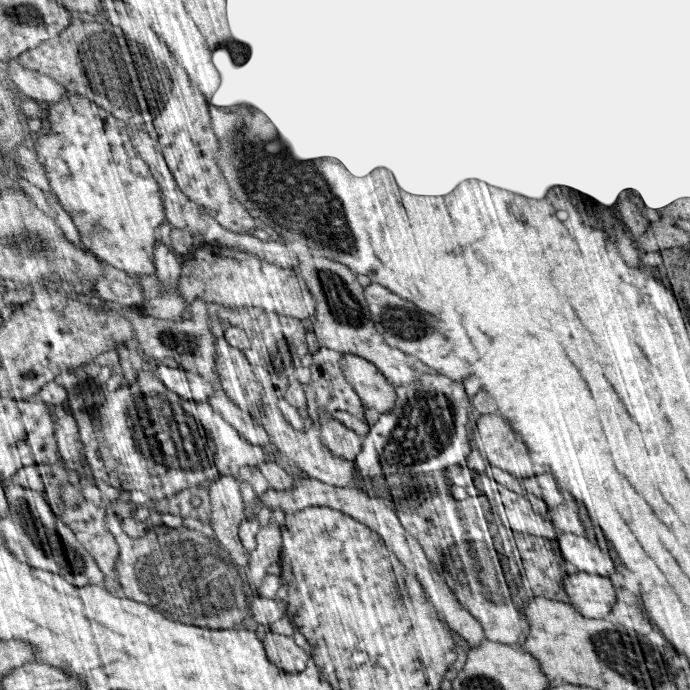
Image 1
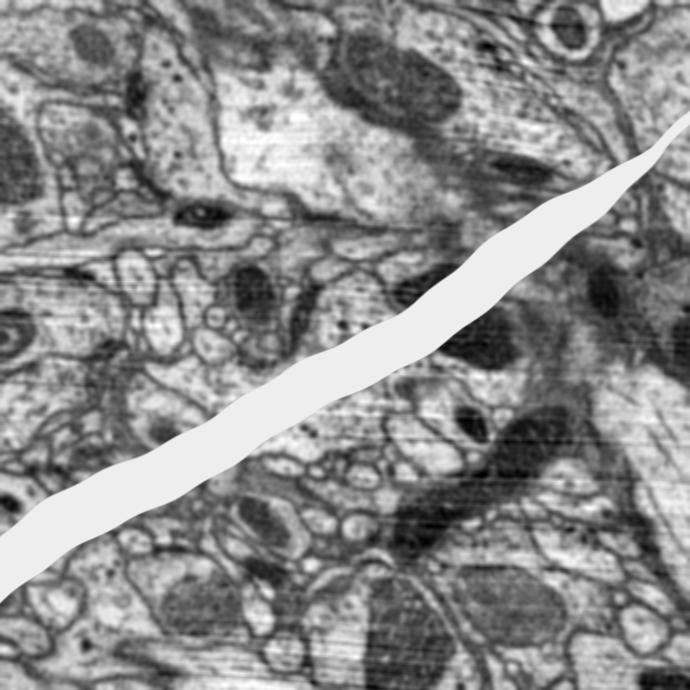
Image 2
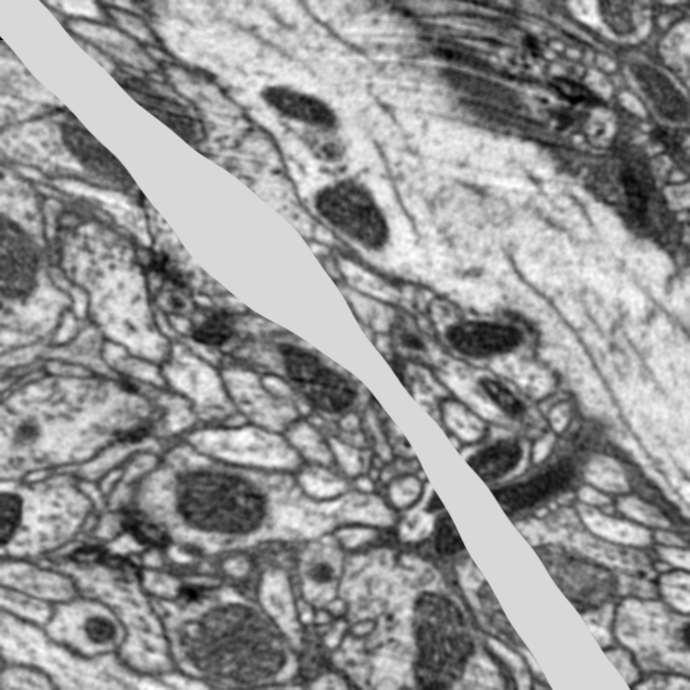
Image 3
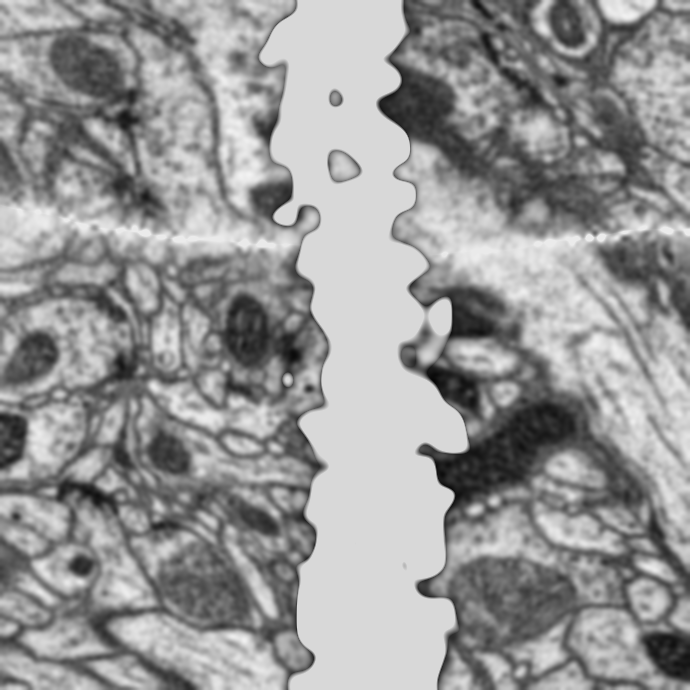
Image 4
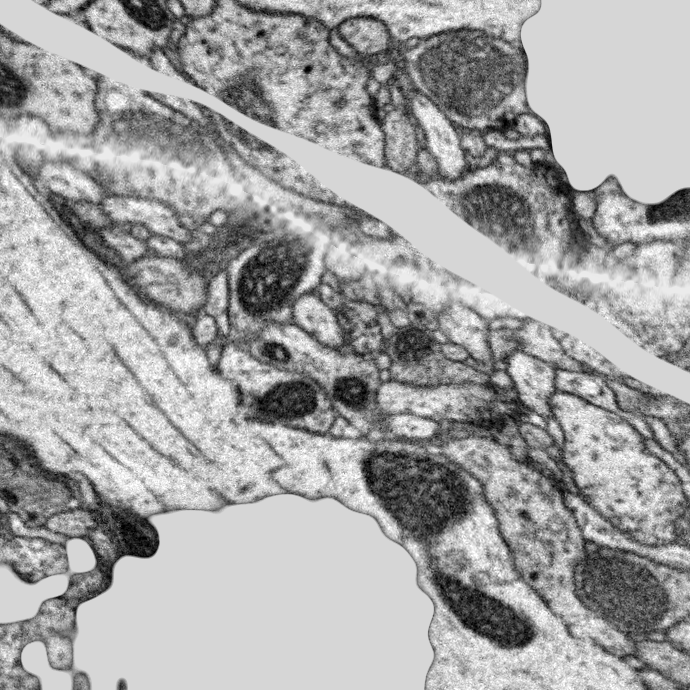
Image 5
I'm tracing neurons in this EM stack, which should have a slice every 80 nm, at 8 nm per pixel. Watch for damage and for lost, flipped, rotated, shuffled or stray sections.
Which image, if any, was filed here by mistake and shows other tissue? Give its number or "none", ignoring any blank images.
none

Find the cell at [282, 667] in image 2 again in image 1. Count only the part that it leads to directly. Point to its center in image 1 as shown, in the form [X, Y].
[283, 651]

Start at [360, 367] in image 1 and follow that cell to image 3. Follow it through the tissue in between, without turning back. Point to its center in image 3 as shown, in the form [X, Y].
[466, 425]

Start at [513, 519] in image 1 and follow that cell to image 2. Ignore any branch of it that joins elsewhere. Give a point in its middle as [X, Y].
[571, 548]

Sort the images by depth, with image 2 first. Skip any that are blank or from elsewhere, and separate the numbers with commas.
2, 4, 3, 5, 1

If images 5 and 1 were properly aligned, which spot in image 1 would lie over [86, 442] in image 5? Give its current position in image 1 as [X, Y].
[617, 318]

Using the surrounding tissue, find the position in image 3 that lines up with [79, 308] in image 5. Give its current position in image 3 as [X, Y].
[673, 458]

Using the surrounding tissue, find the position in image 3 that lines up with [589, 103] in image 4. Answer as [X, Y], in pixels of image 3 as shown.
[643, 91]

